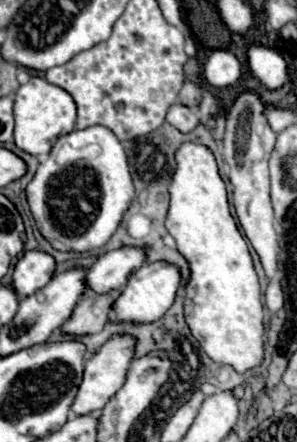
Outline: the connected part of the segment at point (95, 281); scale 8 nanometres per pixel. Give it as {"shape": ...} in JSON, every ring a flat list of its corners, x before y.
{"shape":[[118,248,98,256,94,266,86,270,86,288,96,294,108,294,110,290,120,290,126,280,146,264,146,250,142,248]]}

